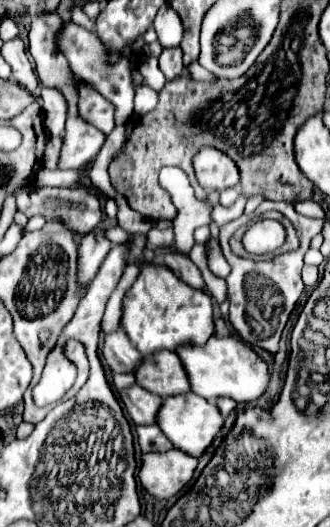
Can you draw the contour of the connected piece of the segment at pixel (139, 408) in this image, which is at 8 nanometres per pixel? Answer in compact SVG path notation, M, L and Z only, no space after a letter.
M133 385L121 391L121 401L137 425L155 425L157 413L161 409L161 397L149 393L147 389Z

